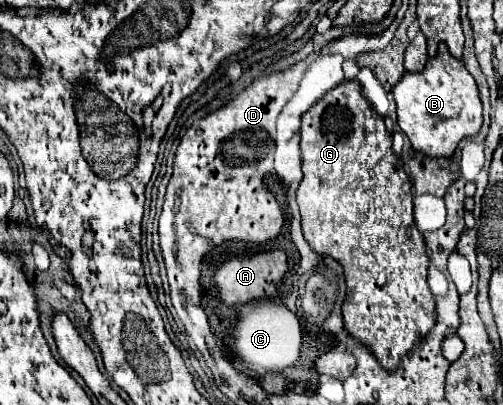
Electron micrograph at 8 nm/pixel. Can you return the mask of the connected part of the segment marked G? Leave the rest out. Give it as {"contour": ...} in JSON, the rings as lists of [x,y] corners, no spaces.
{"contour":[[[349,80],[335,86],[303,114],[301,160],[303,180],[297,190],[297,202],[303,236],[313,252],[335,258],[345,270],[345,330],[371,348],[387,372],[393,372],[401,358],[435,326],[435,300],[427,286],[429,258],[425,242],[413,220],[413,190],[409,176],[391,150],[391,134],[387,132],[383,118],[361,96],[359,82]]]}

